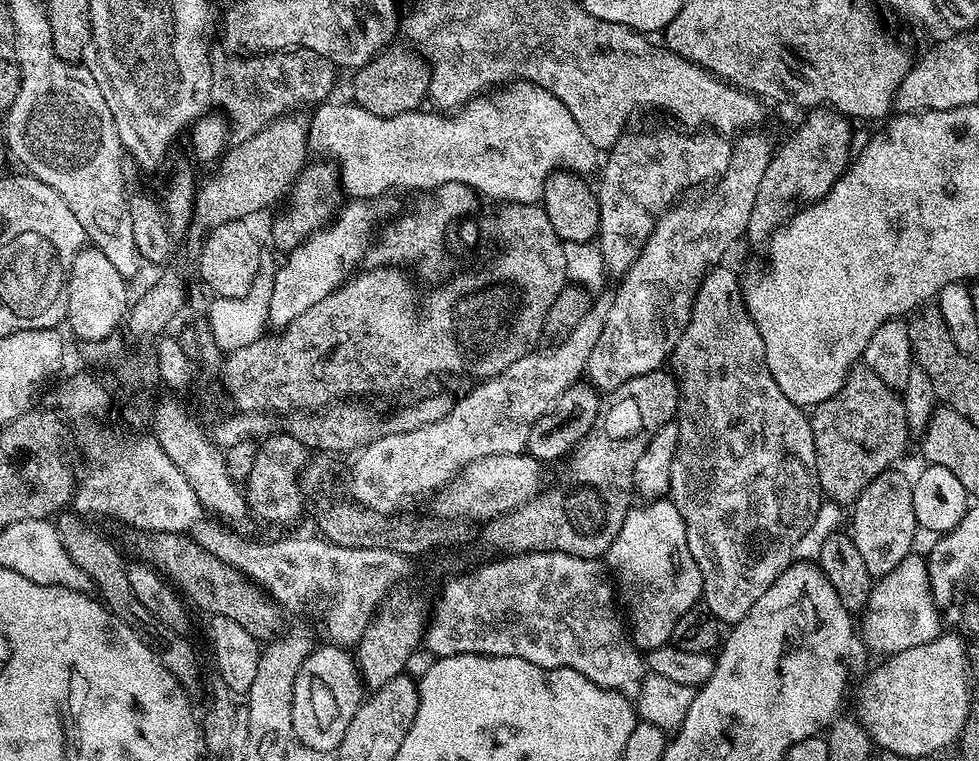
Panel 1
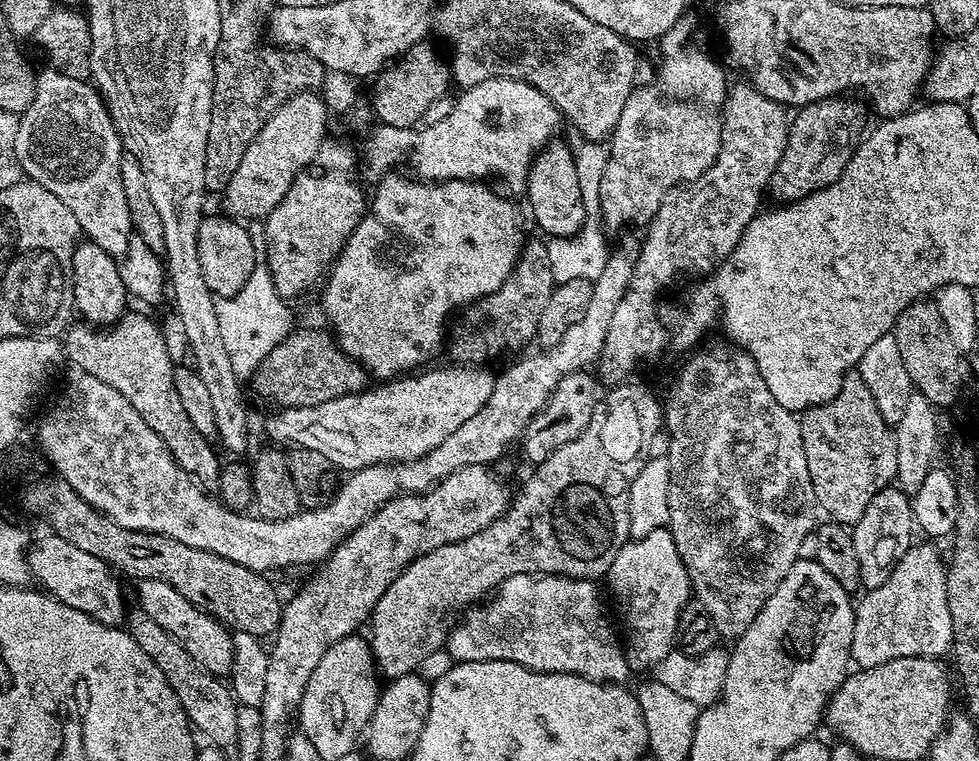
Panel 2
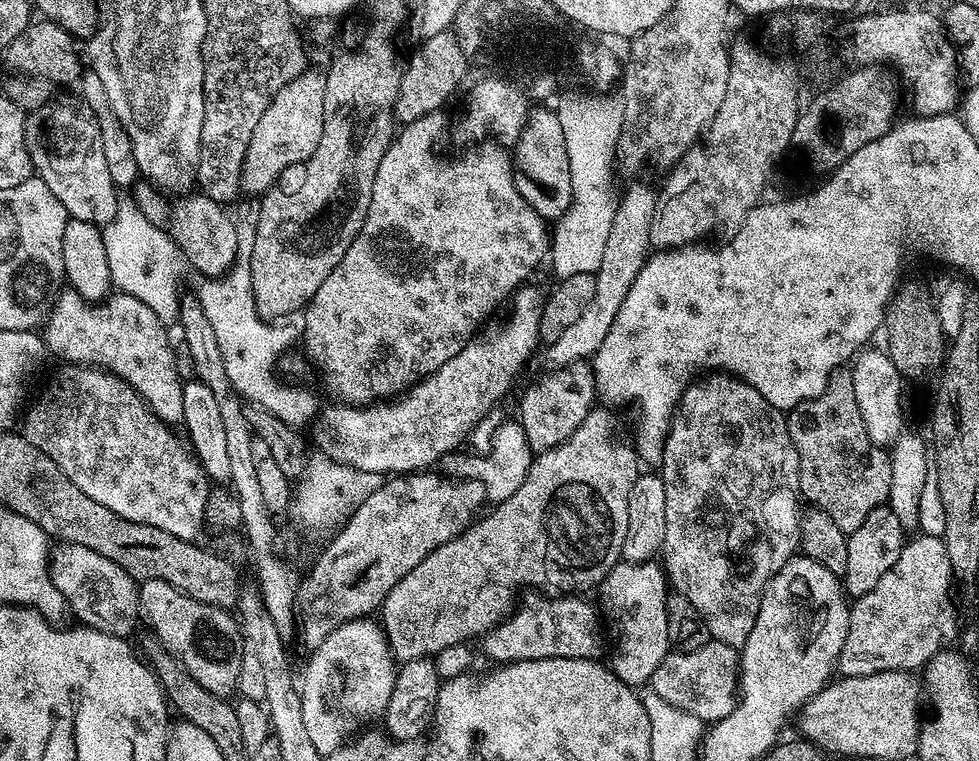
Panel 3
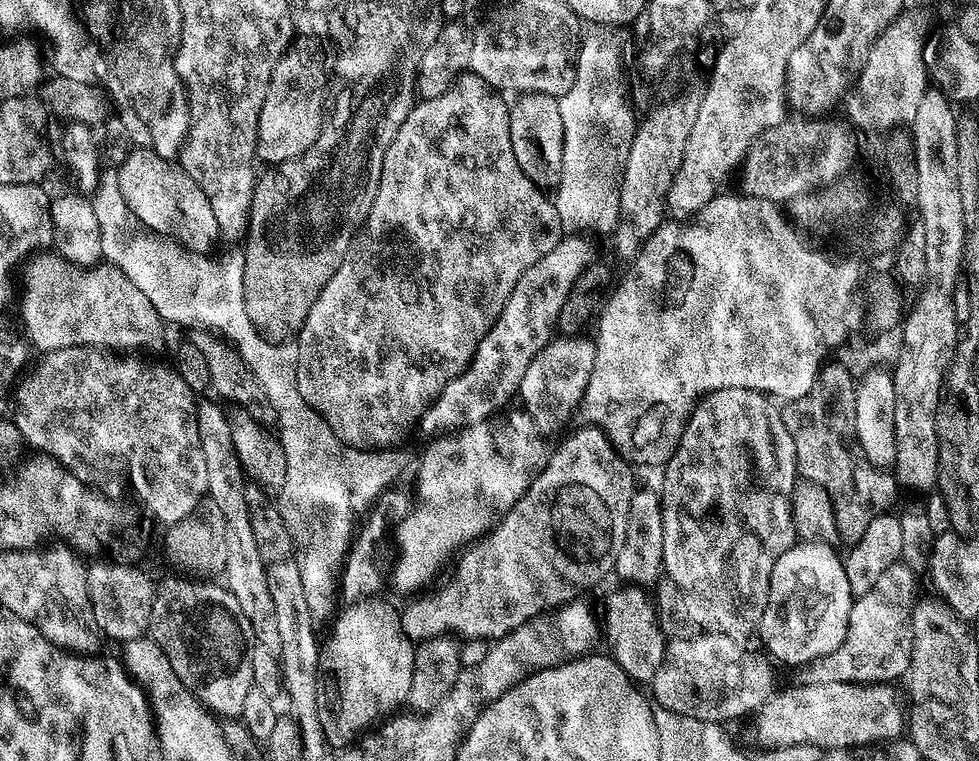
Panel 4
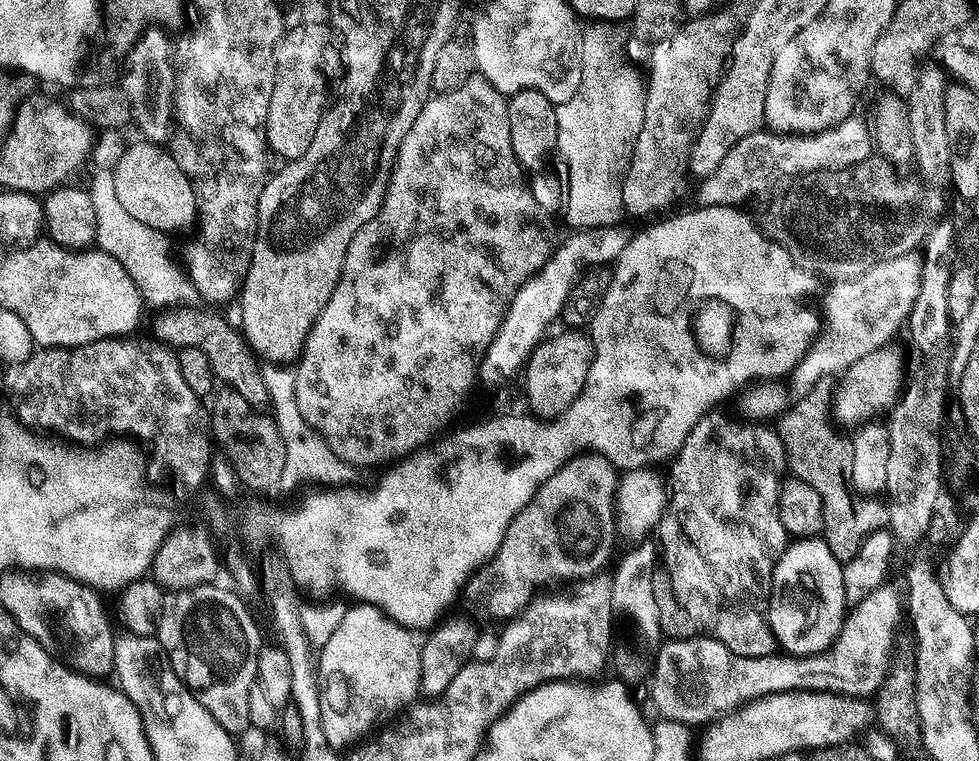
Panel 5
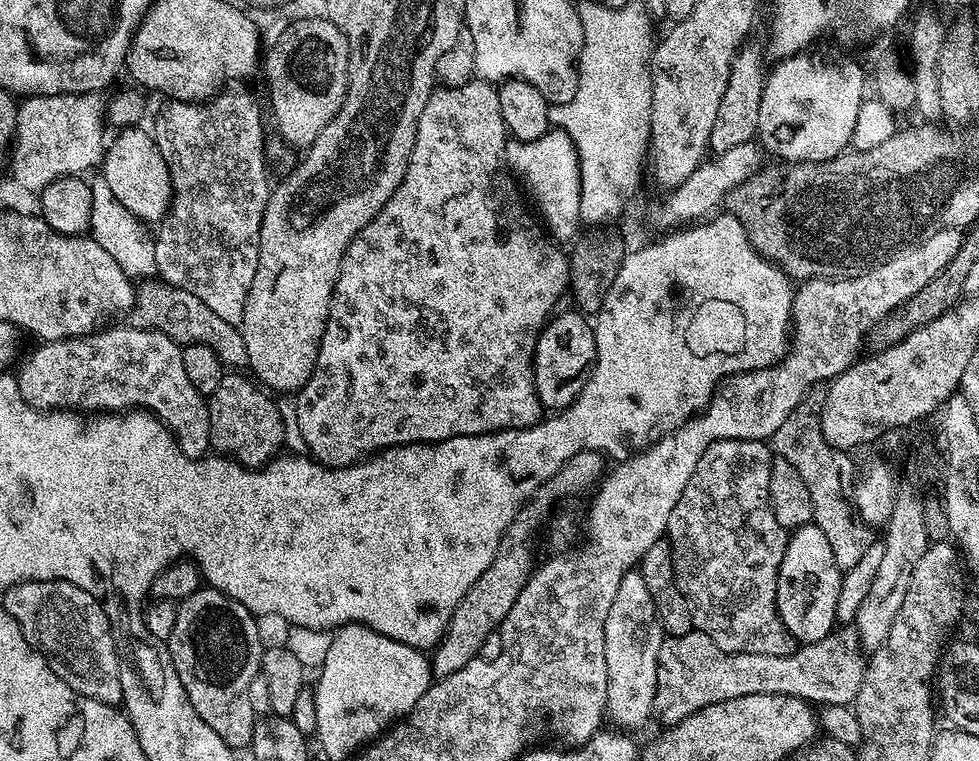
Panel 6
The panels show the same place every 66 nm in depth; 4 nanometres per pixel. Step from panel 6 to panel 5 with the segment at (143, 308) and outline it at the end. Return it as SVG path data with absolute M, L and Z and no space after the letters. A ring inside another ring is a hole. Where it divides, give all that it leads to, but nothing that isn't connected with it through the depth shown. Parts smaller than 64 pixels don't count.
M185 306L165 307L157 311L155 339L161 344L171 346L179 350L186 346L194 346L210 358L210 364L214 370L217 381L228 385L240 393L246 402L250 402L254 408L265 407L268 400L268 386L264 382L264 376L260 373L261 361L245 340L243 331L235 323L223 320L219 311L203 312L200 308L184 308Z

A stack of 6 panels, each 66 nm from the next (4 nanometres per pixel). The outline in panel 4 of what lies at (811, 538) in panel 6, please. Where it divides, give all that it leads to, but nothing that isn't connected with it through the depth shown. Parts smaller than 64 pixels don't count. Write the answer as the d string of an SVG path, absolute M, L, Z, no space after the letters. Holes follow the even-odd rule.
M796 542L774 562L758 640L780 664L810 664L838 650L842 638L846 638L852 600L843 559L836 557L832 550L826 544Z

